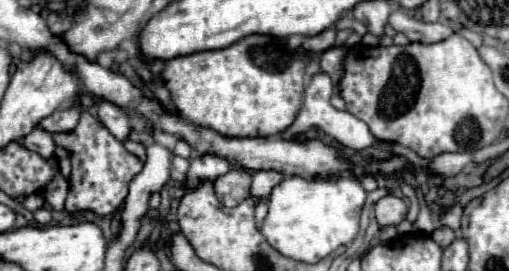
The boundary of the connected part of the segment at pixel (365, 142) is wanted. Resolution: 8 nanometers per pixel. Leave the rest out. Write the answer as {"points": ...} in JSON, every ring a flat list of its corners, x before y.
{"points":[[319,73,311,79,307,91,305,91,305,103,303,103,303,109,299,111,297,119,293,121,293,125,283,133,285,139,293,139,297,137,299,133,305,133,307,129,311,127,319,127,323,129,329,137,333,137,335,141,339,141,341,145,349,147,349,149,355,149,355,151,361,151,361,149,367,149,371,145,377,143,377,139,371,135,371,131,367,129,367,123,363,123,361,119,357,119,355,115,347,113,347,111,339,111,335,109,331,104,331,96,333,94,333,85,331,85,331,79,329,75,325,73]]}

